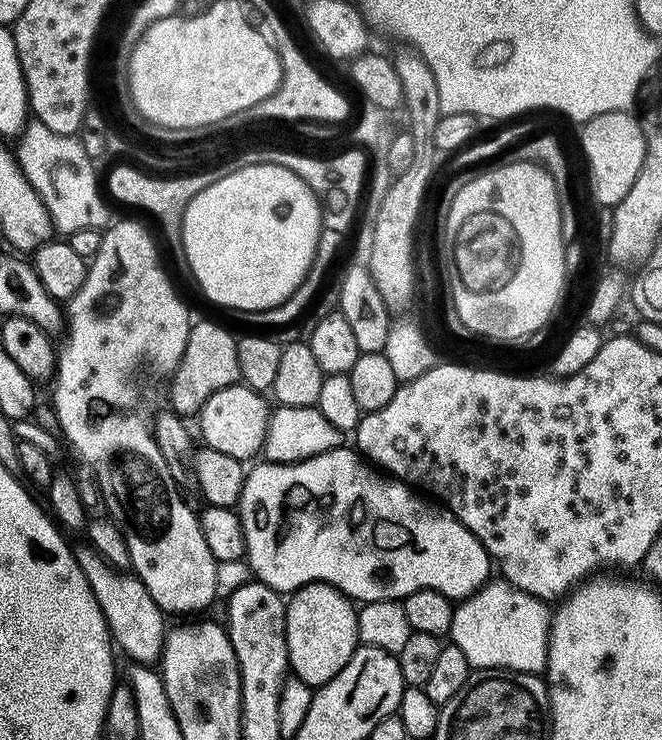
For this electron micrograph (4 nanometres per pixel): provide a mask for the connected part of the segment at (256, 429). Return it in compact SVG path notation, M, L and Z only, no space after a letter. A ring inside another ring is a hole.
M243 382L231 384L228 388L210 394L210 398L200 407L198 413L200 432L204 435L203 443L222 454L248 462L255 452L257 455L264 447L270 415L270 407L268 408L264 399L261 393L255 392Z

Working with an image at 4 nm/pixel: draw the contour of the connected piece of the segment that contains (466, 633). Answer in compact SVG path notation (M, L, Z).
M493 579L473 596L455 605L451 643L466 654L466 662L476 670L503 668L510 672L543 673L548 667L548 608L545 601L518 590L507 580Z

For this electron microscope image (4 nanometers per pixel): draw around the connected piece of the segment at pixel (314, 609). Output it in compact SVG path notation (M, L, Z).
M308 584L304 588L291 593L287 601L286 610L286 642L288 643L288 663L294 676L297 676L304 684L309 684L309 689L315 690L320 685L330 682L346 662L355 654L360 635L358 634L358 622L356 621L357 609L353 601L344 593L339 592L329 584Z

